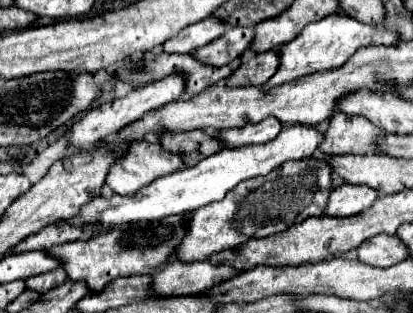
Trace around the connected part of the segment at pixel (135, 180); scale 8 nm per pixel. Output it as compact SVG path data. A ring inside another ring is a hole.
M155 139L131 143L127 155L115 163L107 175L107 185L119 195L133 195L157 177L183 169L185 163L177 153L169 153Z

